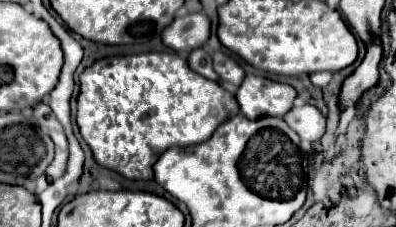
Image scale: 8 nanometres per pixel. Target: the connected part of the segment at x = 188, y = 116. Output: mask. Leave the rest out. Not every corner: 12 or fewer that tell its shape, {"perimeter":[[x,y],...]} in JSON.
{"perimeter":[[177,53],[81,73],[77,125],[95,161],[153,179],[205,143],[233,93]]}

